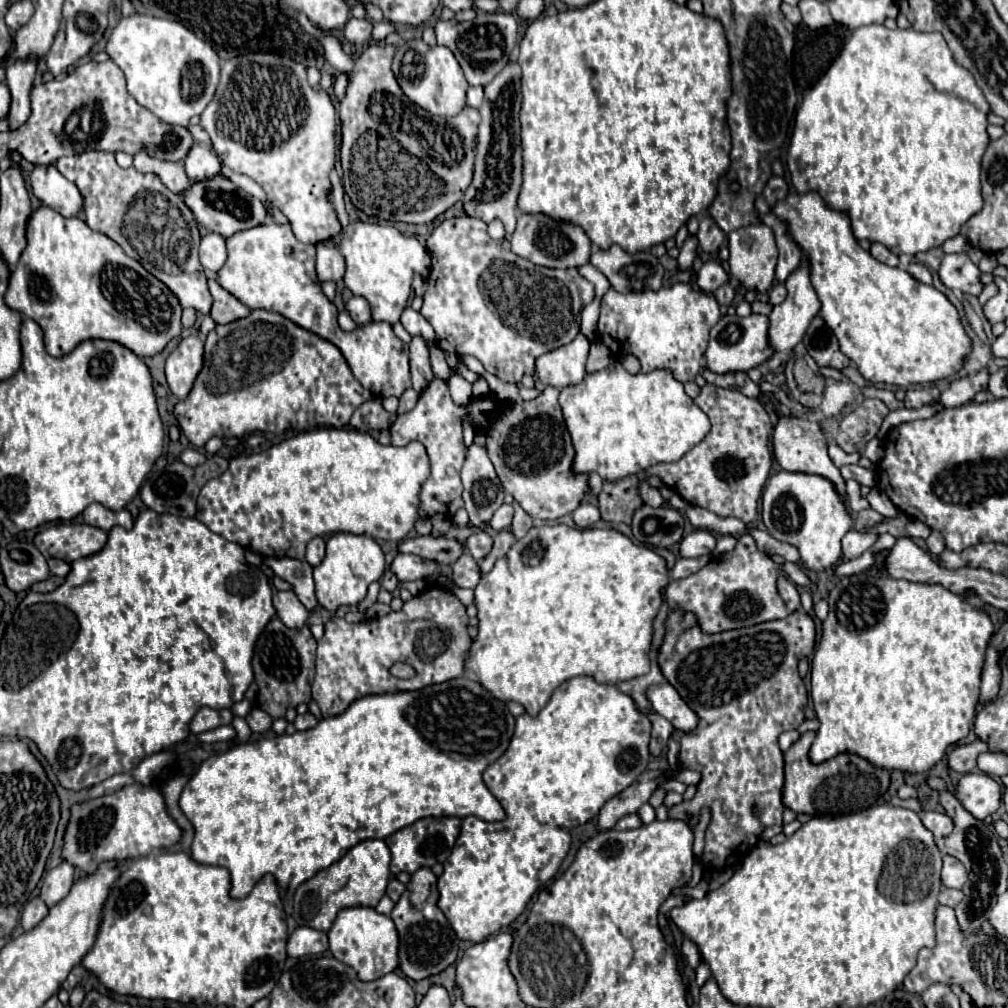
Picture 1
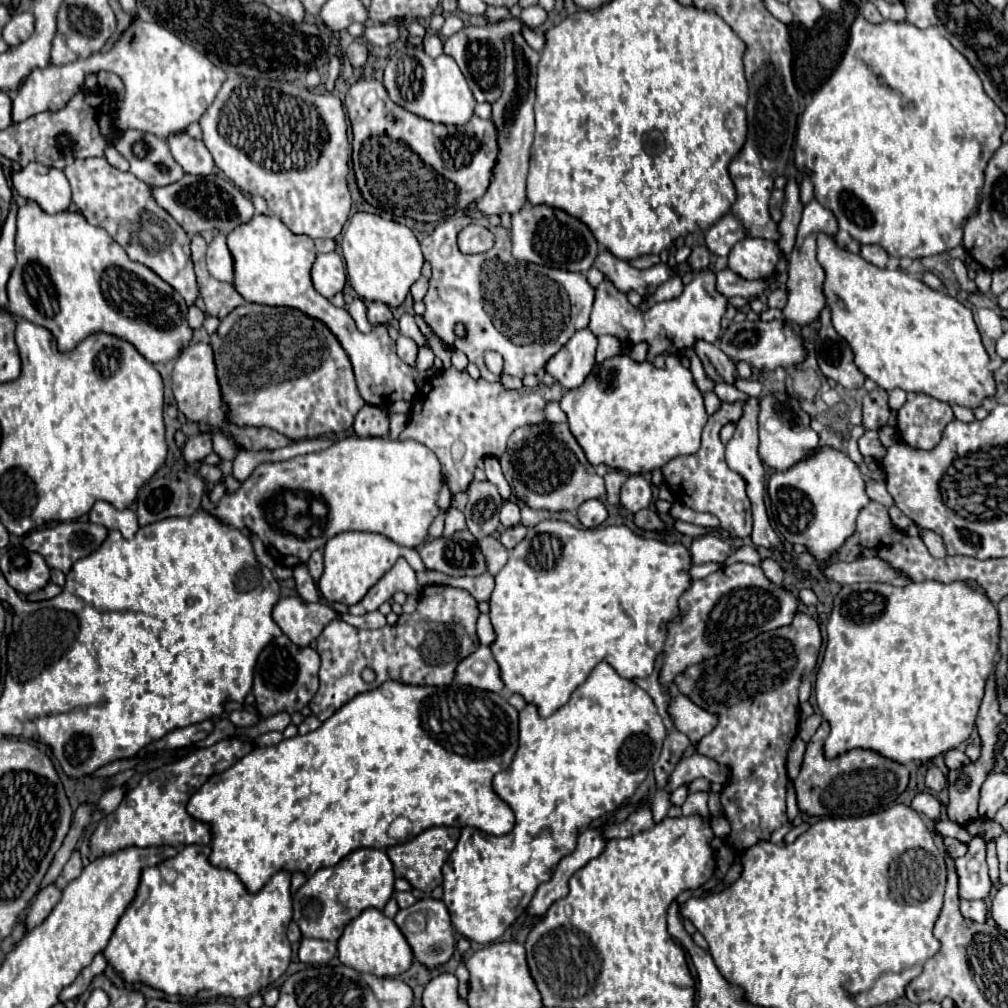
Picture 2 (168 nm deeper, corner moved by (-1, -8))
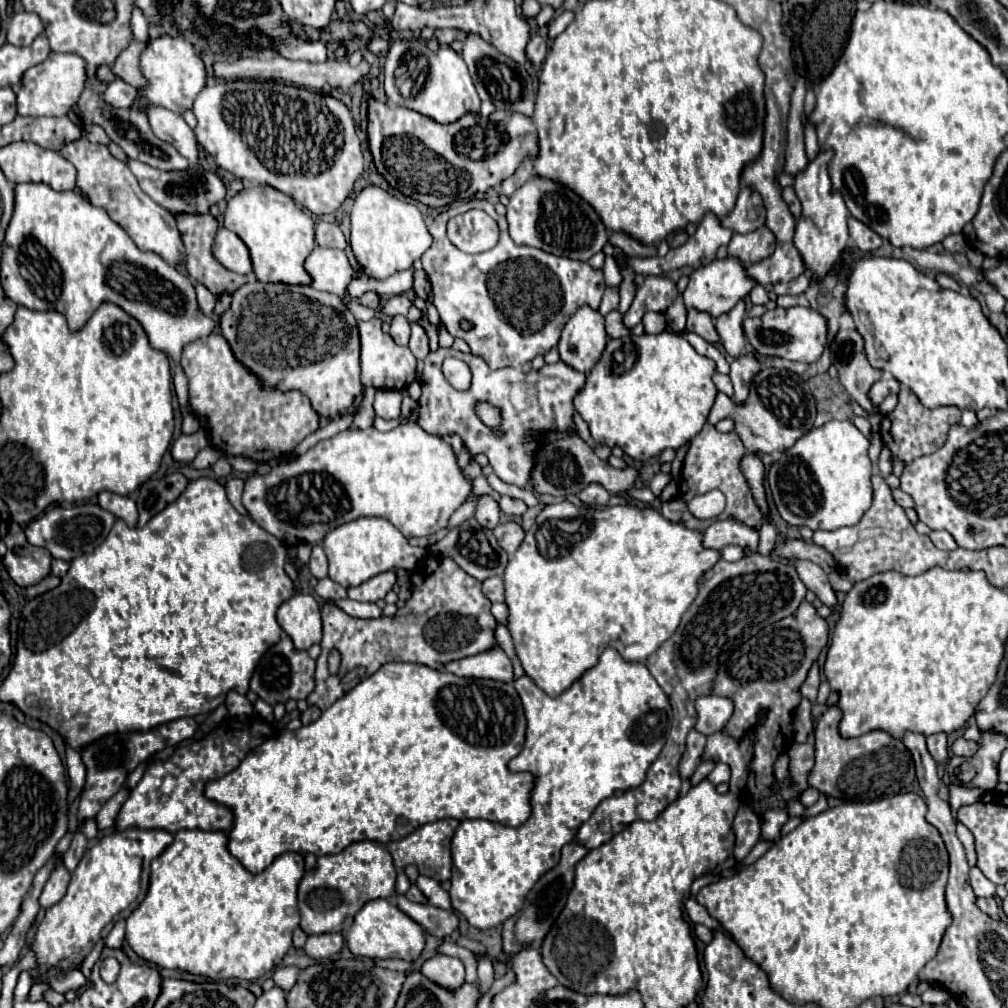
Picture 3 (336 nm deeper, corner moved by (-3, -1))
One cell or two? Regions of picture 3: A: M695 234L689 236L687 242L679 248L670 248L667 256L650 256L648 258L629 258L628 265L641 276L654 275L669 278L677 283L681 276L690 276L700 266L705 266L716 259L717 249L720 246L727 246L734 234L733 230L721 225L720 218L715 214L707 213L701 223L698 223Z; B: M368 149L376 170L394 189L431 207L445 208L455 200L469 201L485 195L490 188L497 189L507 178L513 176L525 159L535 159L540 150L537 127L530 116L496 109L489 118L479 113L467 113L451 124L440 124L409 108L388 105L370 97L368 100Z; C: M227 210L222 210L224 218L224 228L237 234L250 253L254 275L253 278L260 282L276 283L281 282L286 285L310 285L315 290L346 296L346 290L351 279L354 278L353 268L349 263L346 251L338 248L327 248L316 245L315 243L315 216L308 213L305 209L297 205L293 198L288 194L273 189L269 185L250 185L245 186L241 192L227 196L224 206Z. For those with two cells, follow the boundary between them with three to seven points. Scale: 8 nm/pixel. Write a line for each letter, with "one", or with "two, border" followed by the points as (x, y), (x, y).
A: one
B: one
C: two, border (315, 244), (303, 263), (304, 269), (310, 278), (310, 285)

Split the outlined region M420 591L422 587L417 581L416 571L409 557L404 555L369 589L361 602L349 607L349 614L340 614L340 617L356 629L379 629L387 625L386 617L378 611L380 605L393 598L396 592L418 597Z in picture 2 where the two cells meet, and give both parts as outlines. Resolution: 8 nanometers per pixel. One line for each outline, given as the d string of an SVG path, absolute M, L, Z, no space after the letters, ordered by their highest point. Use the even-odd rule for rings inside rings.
M404 555L399 557L395 565L369 589L361 602L349 607L349 613L355 616L372 613L379 610L380 605L393 598L396 592L418 597L420 591L422 587L417 581L416 571L412 568L409 557Z
M378 610L361 616L351 615L351 613L345 615L340 614L340 617L342 621L345 621L345 623L352 625L356 629L374 630L387 625L387 621L385 621L386 617Z

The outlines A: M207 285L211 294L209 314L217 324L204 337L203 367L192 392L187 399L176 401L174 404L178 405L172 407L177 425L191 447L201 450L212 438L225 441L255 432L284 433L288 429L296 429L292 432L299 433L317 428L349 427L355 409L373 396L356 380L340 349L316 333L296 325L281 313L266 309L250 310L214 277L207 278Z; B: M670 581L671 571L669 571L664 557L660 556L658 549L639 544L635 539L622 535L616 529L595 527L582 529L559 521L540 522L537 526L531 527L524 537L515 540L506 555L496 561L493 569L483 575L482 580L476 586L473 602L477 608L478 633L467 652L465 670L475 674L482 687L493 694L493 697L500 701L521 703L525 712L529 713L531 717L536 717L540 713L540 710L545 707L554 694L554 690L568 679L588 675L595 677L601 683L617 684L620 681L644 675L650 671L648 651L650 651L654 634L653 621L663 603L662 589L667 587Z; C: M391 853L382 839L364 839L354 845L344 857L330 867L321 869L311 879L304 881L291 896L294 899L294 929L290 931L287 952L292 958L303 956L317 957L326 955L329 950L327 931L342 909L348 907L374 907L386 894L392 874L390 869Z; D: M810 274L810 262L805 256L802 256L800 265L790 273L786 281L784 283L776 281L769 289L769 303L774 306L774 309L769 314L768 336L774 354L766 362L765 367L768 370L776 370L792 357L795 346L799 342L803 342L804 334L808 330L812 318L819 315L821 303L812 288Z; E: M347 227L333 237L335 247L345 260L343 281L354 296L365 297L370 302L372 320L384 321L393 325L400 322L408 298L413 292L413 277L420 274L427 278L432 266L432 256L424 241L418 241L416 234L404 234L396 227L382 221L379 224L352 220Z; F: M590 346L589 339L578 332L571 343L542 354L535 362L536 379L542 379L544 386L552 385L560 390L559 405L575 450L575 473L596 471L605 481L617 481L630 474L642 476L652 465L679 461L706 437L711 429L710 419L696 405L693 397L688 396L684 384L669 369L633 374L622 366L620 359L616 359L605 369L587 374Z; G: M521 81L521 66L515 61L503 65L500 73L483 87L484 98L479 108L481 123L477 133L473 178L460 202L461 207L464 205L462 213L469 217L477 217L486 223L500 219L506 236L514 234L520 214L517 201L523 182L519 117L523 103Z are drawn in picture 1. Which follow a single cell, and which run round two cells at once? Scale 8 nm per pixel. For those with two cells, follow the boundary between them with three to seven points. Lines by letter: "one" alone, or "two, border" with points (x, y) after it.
A: two, border (251, 310), (245, 316), (217, 324)
B: one
C: two, border (296, 926), (310, 926), (326, 932)
D: two, border (783, 283), (786, 291), (785, 297), (774, 306)
E: one
F: two, border (586, 373), (578, 382), (568, 384), (560, 390)
G: one

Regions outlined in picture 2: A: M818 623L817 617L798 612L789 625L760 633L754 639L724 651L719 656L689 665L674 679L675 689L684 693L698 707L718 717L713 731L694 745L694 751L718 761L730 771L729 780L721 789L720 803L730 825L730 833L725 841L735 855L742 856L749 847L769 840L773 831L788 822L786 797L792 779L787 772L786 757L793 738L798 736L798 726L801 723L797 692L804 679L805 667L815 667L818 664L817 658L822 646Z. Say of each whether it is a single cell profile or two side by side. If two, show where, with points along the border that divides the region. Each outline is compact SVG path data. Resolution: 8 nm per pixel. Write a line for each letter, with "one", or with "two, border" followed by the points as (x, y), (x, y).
A: one

